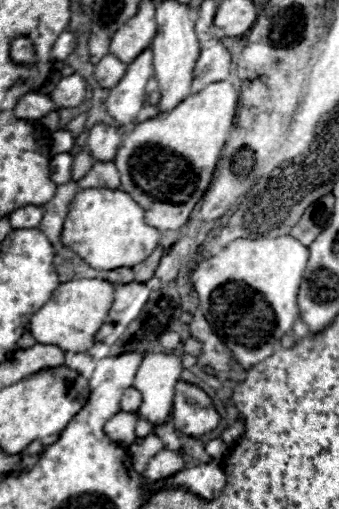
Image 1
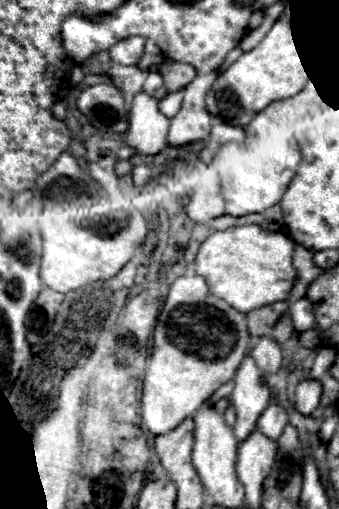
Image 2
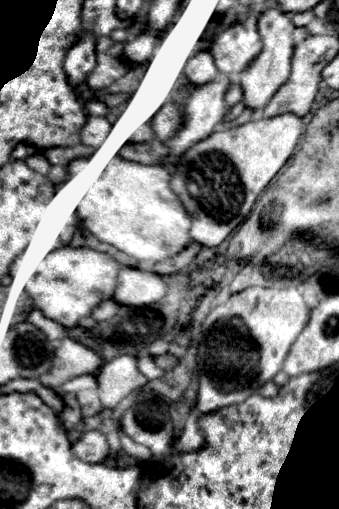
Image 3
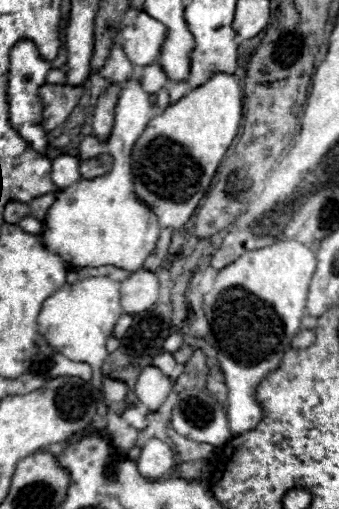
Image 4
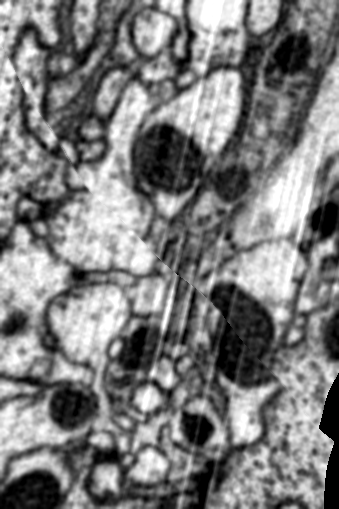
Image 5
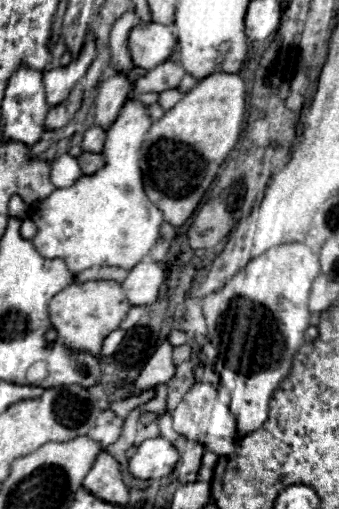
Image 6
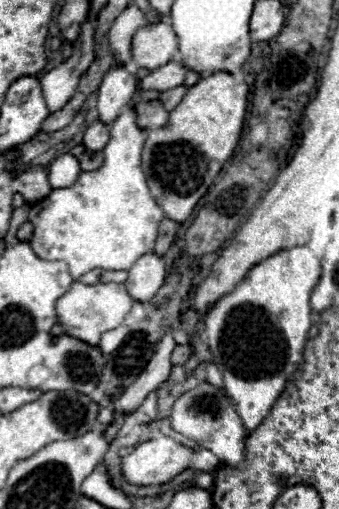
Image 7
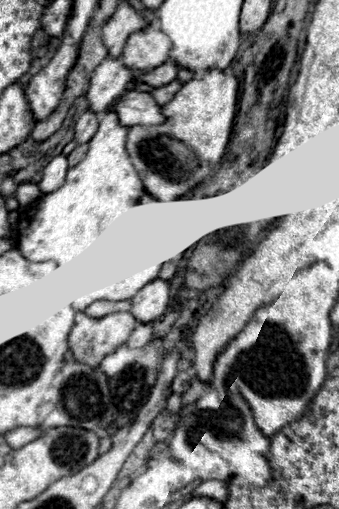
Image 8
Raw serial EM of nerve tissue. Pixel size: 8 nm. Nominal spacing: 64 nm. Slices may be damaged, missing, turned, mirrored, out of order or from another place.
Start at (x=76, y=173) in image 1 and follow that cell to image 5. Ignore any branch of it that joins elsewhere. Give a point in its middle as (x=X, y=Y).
(x=92, y=129)

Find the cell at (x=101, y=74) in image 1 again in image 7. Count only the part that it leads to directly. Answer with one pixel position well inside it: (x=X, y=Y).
(x=125, y=26)

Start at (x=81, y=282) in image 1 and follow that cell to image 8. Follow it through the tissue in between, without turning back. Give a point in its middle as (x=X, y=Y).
(x=92, y=340)

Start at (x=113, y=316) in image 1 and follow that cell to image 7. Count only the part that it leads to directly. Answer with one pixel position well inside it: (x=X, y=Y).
(x=149, y=274)

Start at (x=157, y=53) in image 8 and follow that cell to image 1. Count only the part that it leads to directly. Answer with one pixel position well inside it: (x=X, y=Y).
(x=131, y=40)

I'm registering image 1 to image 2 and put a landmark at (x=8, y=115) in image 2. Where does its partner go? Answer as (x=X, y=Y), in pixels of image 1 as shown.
(x=290, y=424)

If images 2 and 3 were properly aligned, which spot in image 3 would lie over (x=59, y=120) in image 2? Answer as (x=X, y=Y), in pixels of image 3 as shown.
(x=193, y=434)

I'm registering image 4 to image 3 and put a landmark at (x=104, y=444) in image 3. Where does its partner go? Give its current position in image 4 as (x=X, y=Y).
(x=167, y=453)

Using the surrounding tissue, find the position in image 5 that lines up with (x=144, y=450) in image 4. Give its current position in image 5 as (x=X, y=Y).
(x=140, y=457)

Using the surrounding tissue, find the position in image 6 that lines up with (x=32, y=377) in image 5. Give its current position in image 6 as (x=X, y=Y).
(x=31, y=377)

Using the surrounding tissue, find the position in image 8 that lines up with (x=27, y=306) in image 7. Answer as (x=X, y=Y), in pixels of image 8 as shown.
(x=31, y=340)

